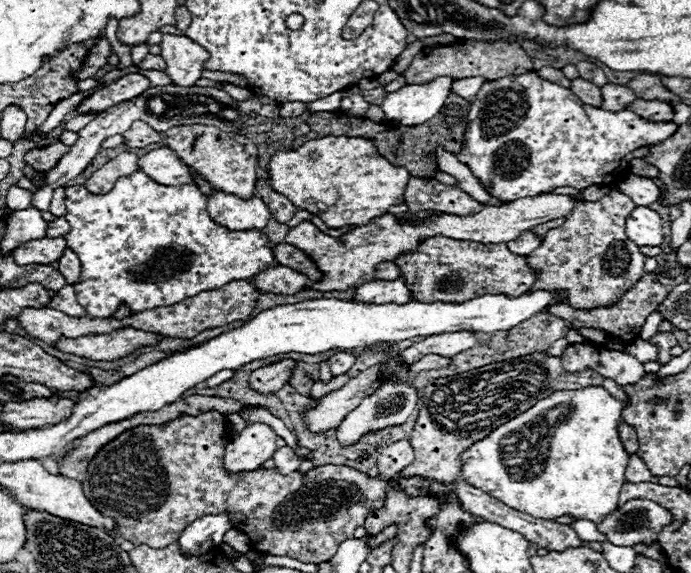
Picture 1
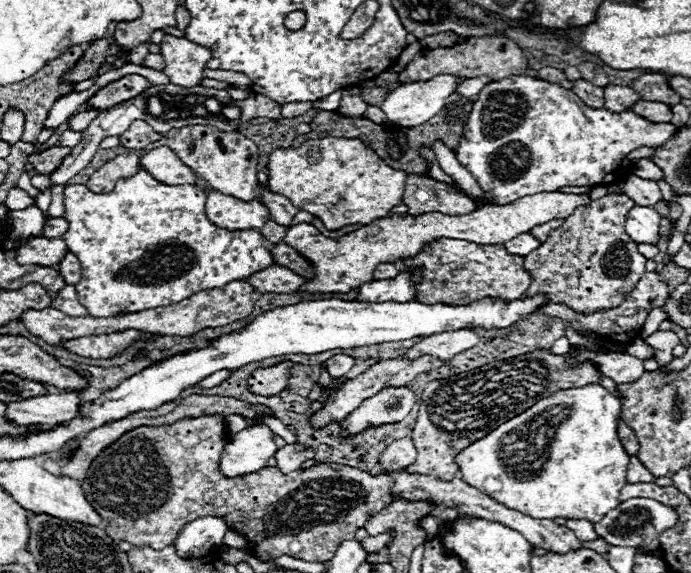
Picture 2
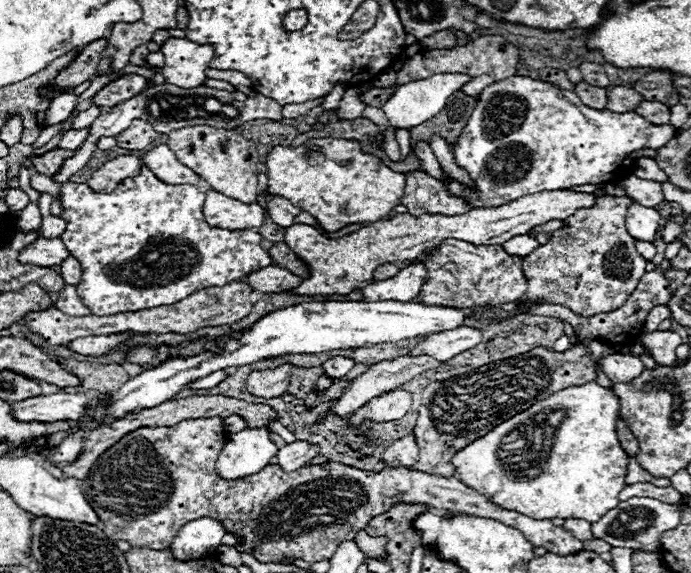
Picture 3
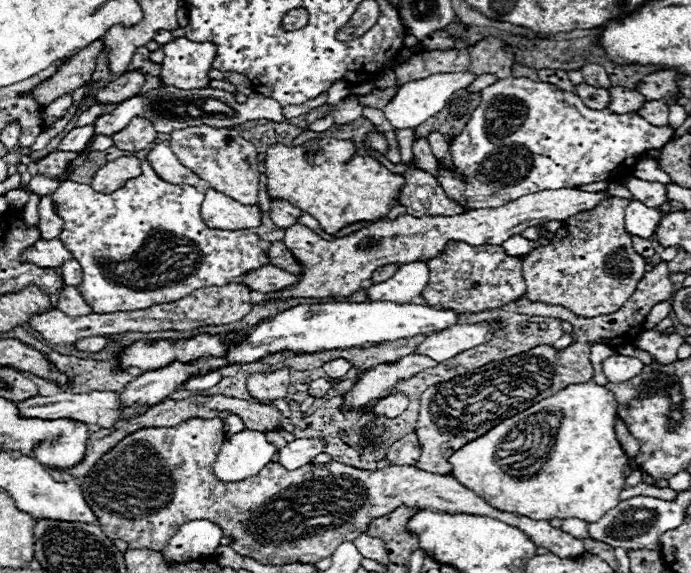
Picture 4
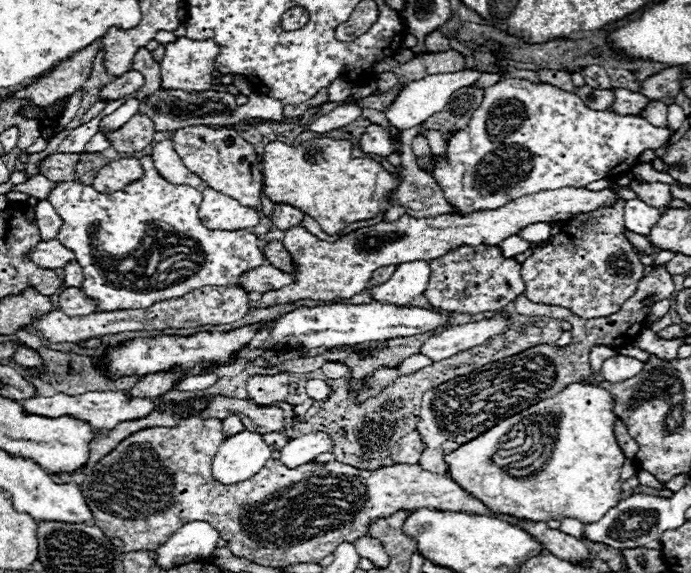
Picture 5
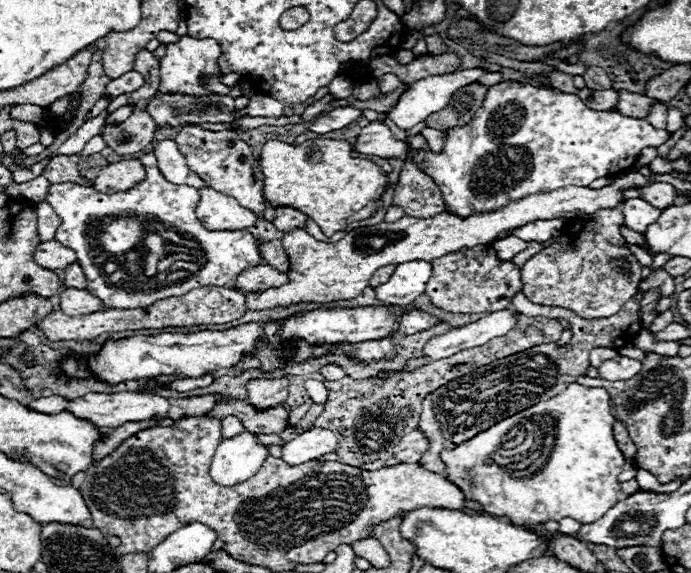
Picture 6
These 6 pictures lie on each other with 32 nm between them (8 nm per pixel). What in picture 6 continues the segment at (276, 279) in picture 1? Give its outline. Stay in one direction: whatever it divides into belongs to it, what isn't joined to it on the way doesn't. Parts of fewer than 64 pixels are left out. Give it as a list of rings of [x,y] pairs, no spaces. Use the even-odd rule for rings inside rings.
[[[258,264],[256,268],[248,268],[240,272],[240,276],[236,276],[234,288],[240,288],[240,292],[256,292],[264,288],[282,286],[284,282],[288,282],[288,276],[284,272],[278,272],[268,264]]]

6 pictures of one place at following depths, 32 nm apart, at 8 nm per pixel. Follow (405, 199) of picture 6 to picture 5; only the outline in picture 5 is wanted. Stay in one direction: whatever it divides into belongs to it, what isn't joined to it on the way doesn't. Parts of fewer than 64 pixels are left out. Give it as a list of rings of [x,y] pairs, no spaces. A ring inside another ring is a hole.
[[[422,124],[400,131],[398,141],[402,144],[400,172],[400,188],[394,192],[392,200],[398,206],[404,206],[410,216],[436,216],[436,214],[452,214],[452,206],[442,196],[440,186],[434,178],[416,166],[416,158],[412,152],[412,138],[418,134]]]

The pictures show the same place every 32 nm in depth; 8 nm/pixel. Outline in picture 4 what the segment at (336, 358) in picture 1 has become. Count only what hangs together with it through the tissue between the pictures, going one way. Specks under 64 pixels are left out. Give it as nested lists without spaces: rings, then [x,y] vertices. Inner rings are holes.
[[[342,358],[330,360],[330,362],[326,362],[326,364],[322,366],[322,370],[324,370],[324,374],[326,374],[328,378],[344,378],[350,368],[352,368],[352,366],[350,366],[346,360],[342,360]]]

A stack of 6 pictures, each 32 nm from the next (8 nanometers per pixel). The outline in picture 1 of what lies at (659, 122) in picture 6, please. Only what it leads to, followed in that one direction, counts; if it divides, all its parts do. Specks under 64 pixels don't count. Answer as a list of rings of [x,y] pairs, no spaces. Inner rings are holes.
[[[638,98],[636,102],[632,102],[628,106],[628,110],[632,110],[634,114],[650,120],[650,122],[670,122],[674,116],[674,110],[670,104],[660,102],[660,100],[642,100]]]

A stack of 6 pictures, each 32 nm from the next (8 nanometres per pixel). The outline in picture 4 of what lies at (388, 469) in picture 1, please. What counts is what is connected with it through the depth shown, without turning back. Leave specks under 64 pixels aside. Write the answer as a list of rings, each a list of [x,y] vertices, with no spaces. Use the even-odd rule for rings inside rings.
[[[410,432],[388,448],[386,458],[392,464],[416,464],[420,458],[420,452],[422,452],[422,446],[418,442],[418,436],[416,436],[416,432]]]

